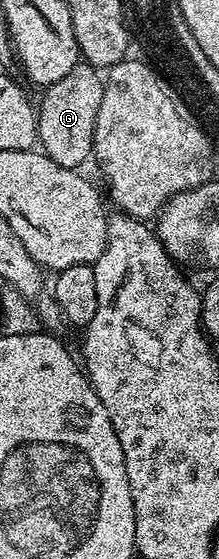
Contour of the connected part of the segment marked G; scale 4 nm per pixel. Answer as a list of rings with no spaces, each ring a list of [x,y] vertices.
[[[81,59],[76,62],[58,83],[50,83],[38,97],[38,112],[36,115],[36,136],[39,148],[58,167],[79,170],[80,164],[87,157],[93,156],[92,140],[94,127],[98,119],[98,107],[102,107],[102,91],[105,78],[101,70]]]

